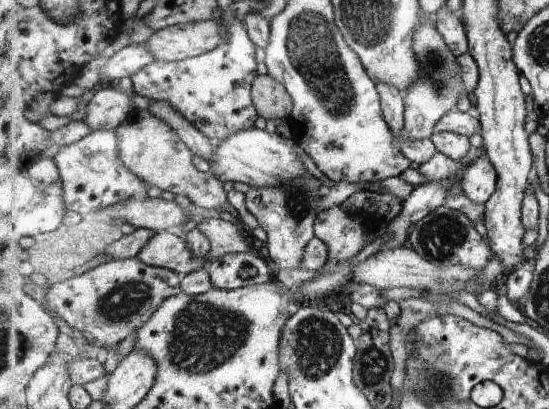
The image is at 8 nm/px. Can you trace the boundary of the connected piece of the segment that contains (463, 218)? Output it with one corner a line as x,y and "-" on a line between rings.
443,204
416,223
409,236
410,247
434,267
448,269
449,266
458,265
481,272
492,263
495,256
488,241
484,240
474,226
475,224
462,211
453,210

